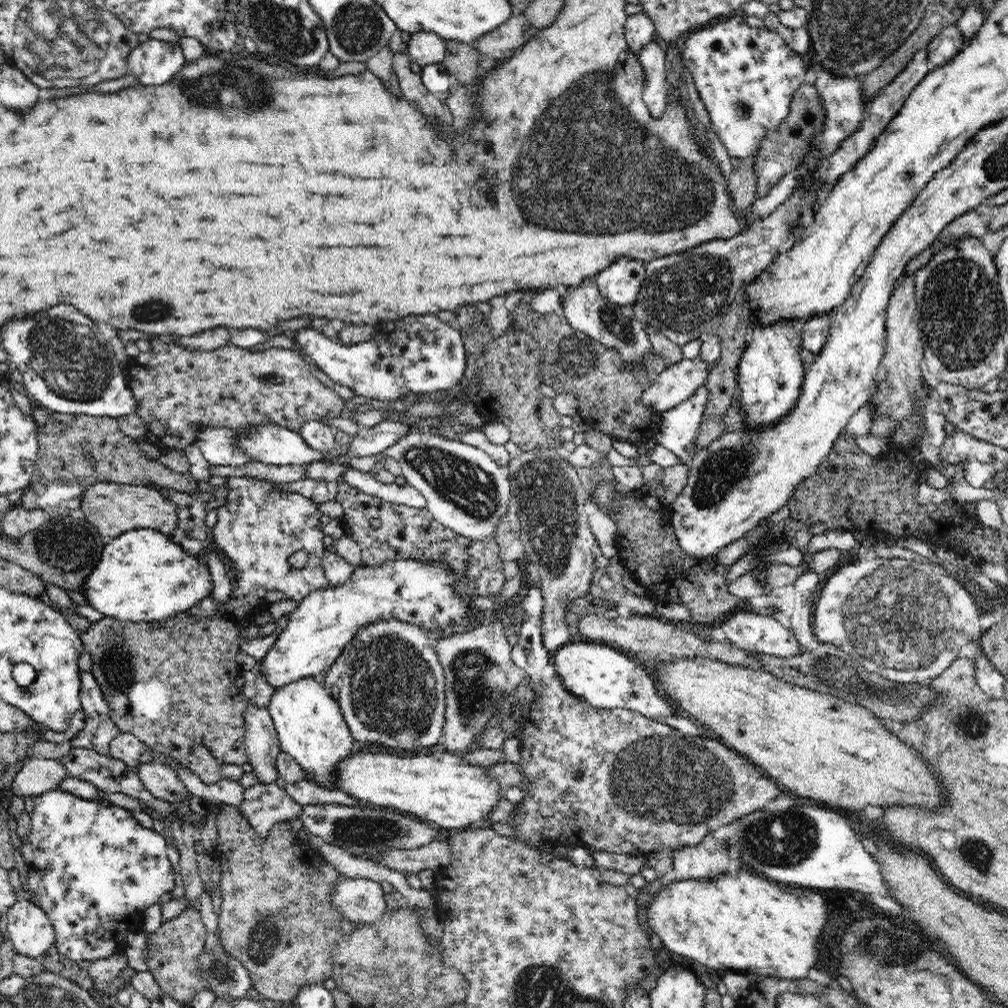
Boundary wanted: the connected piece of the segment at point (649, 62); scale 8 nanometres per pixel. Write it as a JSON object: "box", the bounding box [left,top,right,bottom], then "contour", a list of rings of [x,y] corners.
{"box":[639,40,669,116],"contour":[[[656,40],[644,47],[639,55],[639,62],[645,74],[643,102],[652,116],[664,114],[669,98],[665,51],[665,46]]]}

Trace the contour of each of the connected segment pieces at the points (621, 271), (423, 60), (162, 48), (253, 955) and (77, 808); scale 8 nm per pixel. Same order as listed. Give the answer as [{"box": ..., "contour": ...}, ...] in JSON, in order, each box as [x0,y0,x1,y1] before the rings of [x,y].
[{"box":[594,260,644,306],"contour":[[[616,260],[612,268],[594,276],[600,295],[619,306],[633,306],[639,299],[644,264],[638,260]]]},{"box":[407,32,448,67],"contour":[[[430,32],[412,34],[407,43],[410,60],[420,67],[442,63],[447,54],[447,46],[448,42]]]},{"box":[128,38,186,87],"contour":[[[152,38],[138,44],[128,56],[130,72],[136,76],[139,87],[160,87],[170,82],[186,64],[182,48],[178,48],[174,43]]]},{"box":[207,803,354,1001],"contour":[[[207,803],[208,810],[220,806],[221,809],[216,817],[217,835],[218,835],[218,846],[216,847],[213,857],[219,862],[222,874],[220,875],[220,898],[222,899],[220,905],[219,916],[219,940],[218,943],[228,954],[237,958],[243,965],[244,968],[249,969],[251,976],[251,982],[253,987],[253,994],[260,1000],[269,999],[272,1001],[294,1001],[296,996],[299,995],[300,988],[306,987],[308,984],[319,984],[332,976],[333,972],[333,949],[335,946],[343,940],[353,931],[354,924],[351,924],[348,919],[344,919],[342,915],[336,914],[336,911],[332,910],[332,903],[329,902],[329,893],[336,888],[336,882],[340,878],[345,878],[341,875],[317,852],[317,849],[308,842],[300,840],[295,832],[290,829],[289,821],[282,821],[276,823],[270,830],[269,833],[264,837],[256,834],[254,827],[249,824],[247,817],[239,811],[239,807],[232,805],[223,805],[222,803]]]},{"box":[21,790,176,962],"contour":[[[60,790],[46,792],[41,796],[34,797],[33,802],[33,813],[30,816],[31,828],[29,833],[24,838],[21,838],[21,852],[24,862],[28,866],[28,886],[33,890],[33,895],[40,898],[39,907],[46,912],[53,924],[56,937],[54,950],[56,953],[62,952],[62,954],[66,954],[66,957],[78,962],[81,960],[92,962],[93,960],[110,958],[112,954],[117,954],[116,948],[122,946],[122,940],[124,940],[124,934],[126,934],[126,932],[110,934],[110,930],[132,930],[134,928],[132,922],[138,922],[138,912],[142,914],[142,910],[148,908],[151,904],[157,903],[158,898],[164,892],[171,892],[174,888],[176,882],[174,881],[174,869],[172,868],[171,860],[168,858],[168,844],[162,837],[162,834],[153,829],[144,828],[128,809],[118,807],[118,805],[107,805],[107,802],[101,803],[84,799],[70,792],[62,792]]]}]

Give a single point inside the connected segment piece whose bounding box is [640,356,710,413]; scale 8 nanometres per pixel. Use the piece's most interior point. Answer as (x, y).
(675, 384)

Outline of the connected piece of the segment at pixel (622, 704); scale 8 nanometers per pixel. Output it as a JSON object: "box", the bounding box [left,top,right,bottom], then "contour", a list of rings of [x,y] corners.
{"box":[551,638,676,718],"contour":[[[574,638],[569,644],[561,647],[552,657],[551,669],[560,677],[563,688],[574,696],[591,704],[594,708],[610,709],[628,709],[632,712],[638,712],[648,718],[658,718],[658,716],[672,716],[676,710],[672,708],[670,702],[666,702],[658,692],[656,684],[652,682],[650,674],[642,664],[634,664],[626,655],[620,654],[617,650],[612,650],[612,646],[590,642],[585,639]]]}

